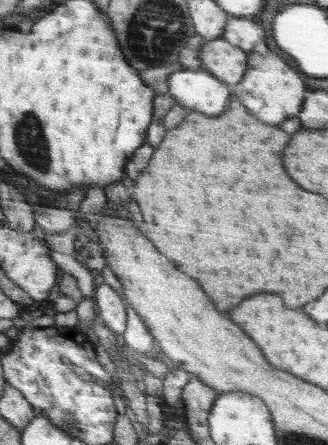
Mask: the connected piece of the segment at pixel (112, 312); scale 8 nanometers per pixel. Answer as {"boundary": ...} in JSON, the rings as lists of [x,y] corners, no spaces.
{"boundary":[[[105,282],[95,287],[93,298],[98,321],[116,336],[122,336],[127,325],[126,301],[122,300],[111,285]]]}

